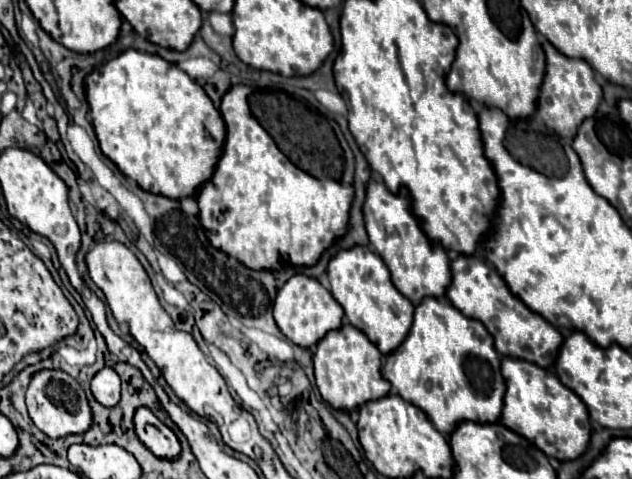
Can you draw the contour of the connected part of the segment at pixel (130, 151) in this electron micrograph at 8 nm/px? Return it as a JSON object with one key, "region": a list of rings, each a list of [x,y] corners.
{"region":[[[126,50],[84,78],[100,150],[140,188],[162,196],[192,196],[212,176],[224,144],[224,120],[204,88],[158,54]]]}

